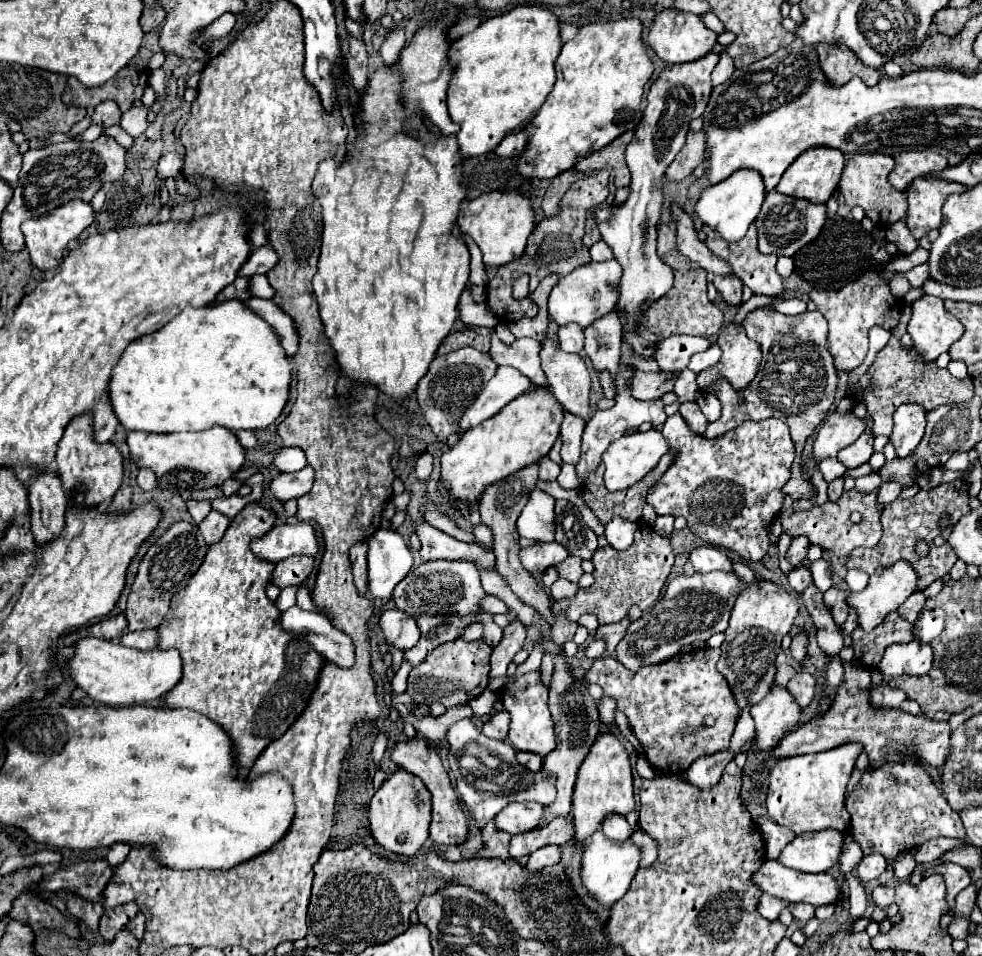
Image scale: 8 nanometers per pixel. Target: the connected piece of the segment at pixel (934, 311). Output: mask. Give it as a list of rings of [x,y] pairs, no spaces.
[[[922,296],[912,302],[912,320],[908,334],[914,338],[914,348],[932,362],[962,336],[962,322],[946,312],[944,300],[936,296]]]

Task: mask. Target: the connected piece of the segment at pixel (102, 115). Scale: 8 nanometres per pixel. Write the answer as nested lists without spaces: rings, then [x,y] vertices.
[[[110,100],[110,102],[102,102],[102,104],[96,106],[94,116],[92,116],[92,122],[108,128],[108,126],[120,124],[120,116],[122,116],[122,112],[120,112],[118,104],[114,104],[114,102]]]

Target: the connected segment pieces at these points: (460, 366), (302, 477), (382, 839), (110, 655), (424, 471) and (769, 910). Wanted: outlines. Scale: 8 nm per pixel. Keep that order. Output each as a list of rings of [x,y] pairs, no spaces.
[[[460,348],[446,356],[436,356],[430,364],[430,370],[420,380],[416,388],[420,410],[430,424],[432,432],[442,440],[448,442],[448,436],[454,432],[458,418],[462,412],[470,406],[470,402],[476,400],[478,392],[484,388],[484,384],[494,376],[498,364],[492,360],[490,354],[482,354],[474,348]]]
[[[306,466],[298,472],[276,476],[270,484],[270,490],[278,500],[286,502],[286,500],[304,496],[312,488],[312,484],[314,484],[314,470],[310,466]]]
[[[396,770],[386,778],[380,790],[376,790],[376,794],[372,796],[368,814],[370,814],[372,834],[382,848],[404,856],[414,856],[428,838],[430,792],[422,784],[422,780],[418,780],[418,776],[406,770]]]
[[[82,638],[74,646],[74,656],[68,662],[72,680],[94,702],[106,706],[138,706],[158,700],[182,680],[182,658],[176,648],[170,650],[136,650],[118,642],[100,638]]]
[[[422,452],[420,458],[418,458],[418,464],[416,464],[416,478],[420,478],[420,480],[428,480],[428,478],[430,478],[430,472],[432,472],[432,466],[434,466],[434,458],[432,458],[432,454]]]
[[[764,894],[760,898],[760,906],[758,906],[758,912],[768,918],[768,920],[778,920],[780,912],[788,906],[788,900],[782,900],[782,898],[776,898],[776,896],[770,896],[770,894]]]

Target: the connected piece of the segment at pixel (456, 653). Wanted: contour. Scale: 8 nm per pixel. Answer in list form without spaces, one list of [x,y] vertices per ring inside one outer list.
[[[454,640],[438,646],[426,660],[412,668],[408,676],[408,694],[414,702],[434,704],[440,702],[446,708],[468,704],[472,698],[480,696],[488,686],[488,672],[490,672],[490,654],[492,648],[484,640]]]

